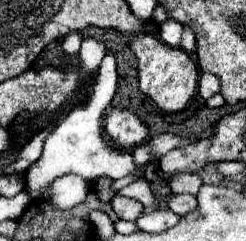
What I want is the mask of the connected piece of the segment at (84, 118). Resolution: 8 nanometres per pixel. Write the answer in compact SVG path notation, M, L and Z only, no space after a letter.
M109 52L103 58L103 62L101 62L101 66L99 66L99 70L97 70L97 74L93 78L87 102L75 104L75 108L71 108L59 120L59 124L55 126L55 130L47 136L47 140L43 144L41 158L35 164L31 164L31 168L27 170L27 192L33 198L37 198L39 192L43 192L43 188L47 184L51 184L55 178L65 176L65 174L77 174L77 176L83 176L85 180L93 182L93 180L97 180L101 176L117 180L117 178L123 178L123 176L137 170L137 166L133 164L131 152L115 150L103 140L101 120L103 120L103 114L105 114L113 94L115 94L115 86L117 86L115 56L113 56L113 52Z

